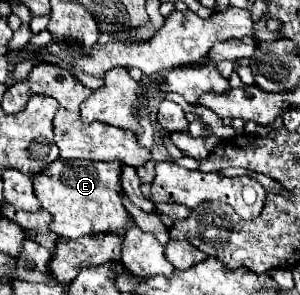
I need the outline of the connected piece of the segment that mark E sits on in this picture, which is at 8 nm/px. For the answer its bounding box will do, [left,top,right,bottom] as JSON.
[32,160,132,238]

